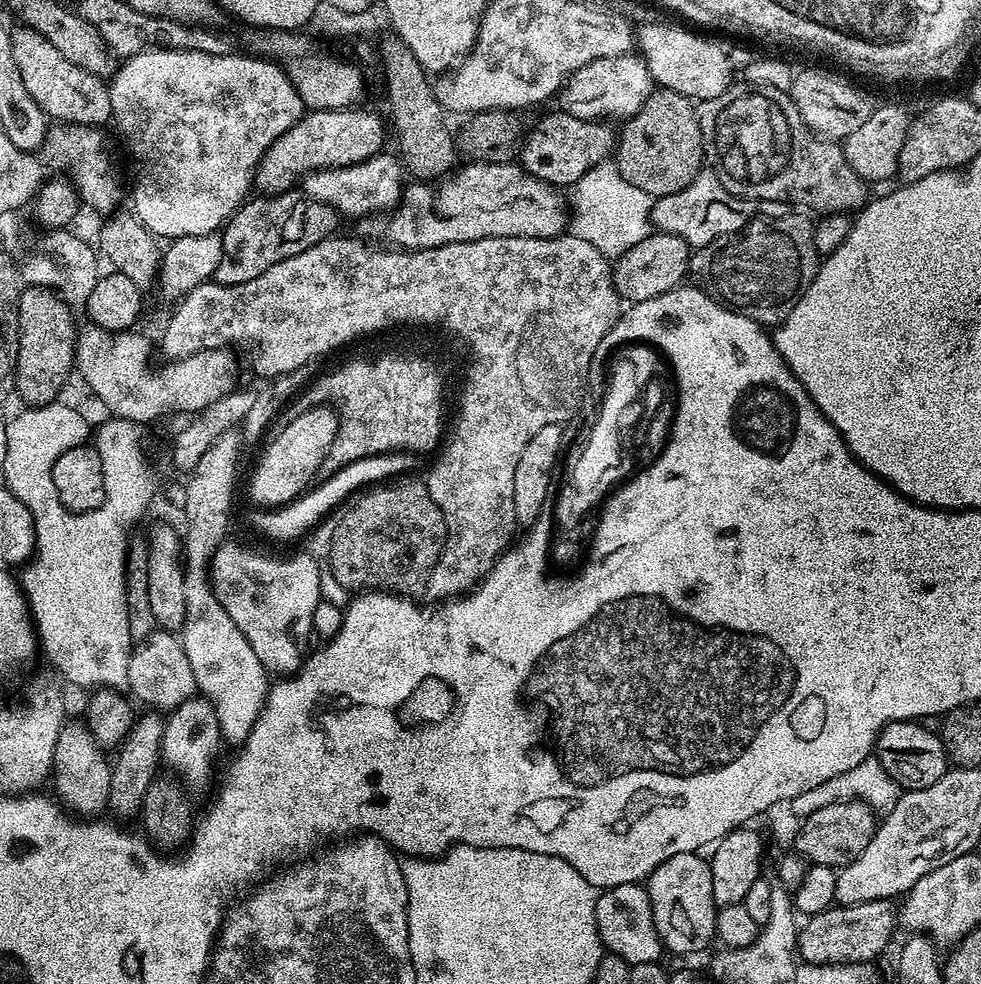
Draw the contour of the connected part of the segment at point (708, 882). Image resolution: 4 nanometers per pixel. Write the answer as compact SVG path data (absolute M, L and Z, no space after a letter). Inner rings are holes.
M700 852L674 854L674 858L666 858L666 862L662 862L648 875L646 887L650 906L654 910L654 926L658 930L658 938L669 953L687 957L690 952L700 952L708 943L713 943L716 935L718 906L714 902L714 882L710 878L710 863L702 857Z

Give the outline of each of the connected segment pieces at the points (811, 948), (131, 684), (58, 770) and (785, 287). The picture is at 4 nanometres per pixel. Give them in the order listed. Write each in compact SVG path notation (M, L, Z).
M871 900L857 904L841 904L822 910L818 914L807 917L799 925L796 937L798 956L808 966L824 964L868 964L875 956L884 952L884 947L892 940L892 931L898 928L898 908L892 900Z
M157 630L150 638L139 641L128 663L126 688L152 710L175 710L182 702L193 699L198 689L194 670L190 670L190 658L186 658L183 639L175 631Z
M66 722L60 727L60 733L54 746L54 762L50 784L56 787L54 796L69 813L80 818L96 818L108 807L110 798L110 780L113 765L104 757L102 745L92 734L87 723L72 724Z
M804 216L757 218L740 232L719 236L712 244L693 251L688 257L691 283L755 324L779 326L814 282L821 262L814 246L813 221Z

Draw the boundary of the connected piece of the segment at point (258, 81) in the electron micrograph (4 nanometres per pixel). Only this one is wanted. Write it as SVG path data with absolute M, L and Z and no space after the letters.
M147 48L144 52L139 52L138 54L127 57L127 59L117 67L114 75L111 77L109 92L112 115L110 120L112 124L116 123L116 128L120 131L120 136L124 139L124 144L128 147L129 154L132 155L132 164L136 167L136 177L132 180L132 205L130 205L130 208L137 219L144 224L145 230L151 232L157 238L163 238L163 236L168 236L167 238L175 238L178 236L197 236L198 234L206 234L223 229L229 217L235 213L236 209L244 203L246 197L249 195L248 187L250 189L253 187L254 177L256 174L256 163L263 158L264 152L268 147L270 147L270 145L272 145L279 136L284 134L286 130L290 130L290 126L294 126L294 122L298 122L306 111L302 98L298 94L298 90L290 82L288 73L285 72L279 64L268 58L257 58L252 54L243 54L244 56L240 55L241 54L233 54L230 56L211 56L210 54L202 54L201 52L187 52L186 50L174 50L173 48Z

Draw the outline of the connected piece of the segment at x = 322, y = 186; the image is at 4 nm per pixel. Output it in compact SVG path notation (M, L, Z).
M382 150L377 156L350 166L320 168L318 171L308 172L301 179L301 191L316 201L326 202L343 217L367 218L373 214L387 213L400 203L400 193L406 187L405 169L401 161L393 156L387 156L387 151Z

